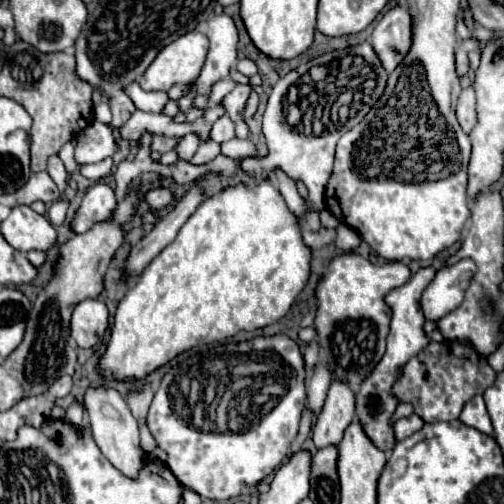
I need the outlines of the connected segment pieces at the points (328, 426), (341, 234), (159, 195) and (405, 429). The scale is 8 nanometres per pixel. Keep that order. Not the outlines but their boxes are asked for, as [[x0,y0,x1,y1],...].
[[313,381,355,449],[335,225,361,251],[143,189,175,211],[393,415,423,441]]

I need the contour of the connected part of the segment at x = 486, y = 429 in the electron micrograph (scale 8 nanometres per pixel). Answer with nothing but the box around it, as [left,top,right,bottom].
[459,395,493,435]

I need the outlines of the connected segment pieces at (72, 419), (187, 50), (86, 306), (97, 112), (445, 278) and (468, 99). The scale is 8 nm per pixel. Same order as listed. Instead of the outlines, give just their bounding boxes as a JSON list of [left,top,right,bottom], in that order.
[[63,403,85,427],[139,33,209,91],[71,299,109,347],[93,100,112,124],[421,259,477,321],[457,87,477,133]]

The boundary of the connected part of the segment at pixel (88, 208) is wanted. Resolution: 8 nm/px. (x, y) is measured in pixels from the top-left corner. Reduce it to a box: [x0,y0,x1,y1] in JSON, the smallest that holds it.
[73,183,117,233]

